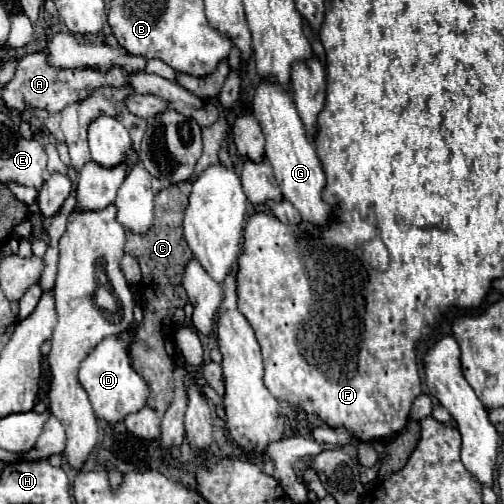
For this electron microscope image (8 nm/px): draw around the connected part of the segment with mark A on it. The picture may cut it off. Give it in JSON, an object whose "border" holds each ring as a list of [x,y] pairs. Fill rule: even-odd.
{"border":[[[32,53],[20,59],[18,71],[14,79],[2,89],[2,99],[6,107],[24,111],[30,107],[40,107],[48,111],[62,111],[66,105],[80,103],[94,91],[94,87],[102,87],[102,83],[110,83],[110,87],[124,87],[128,85],[130,73],[122,71],[122,67],[110,67],[106,71],[94,67],[74,67],[74,69],[58,69],[48,63],[46,53]]]}

